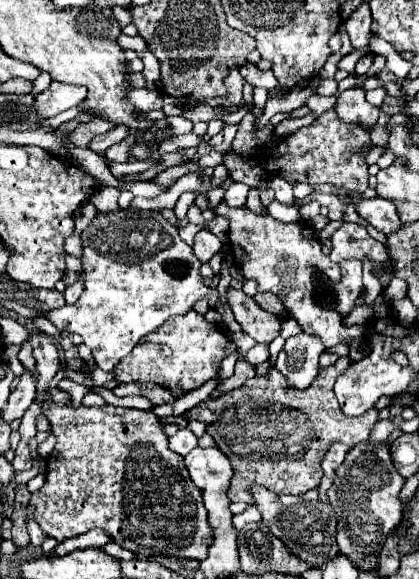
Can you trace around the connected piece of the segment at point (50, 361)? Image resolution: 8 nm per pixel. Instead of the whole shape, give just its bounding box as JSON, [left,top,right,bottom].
[27,330,59,400]

